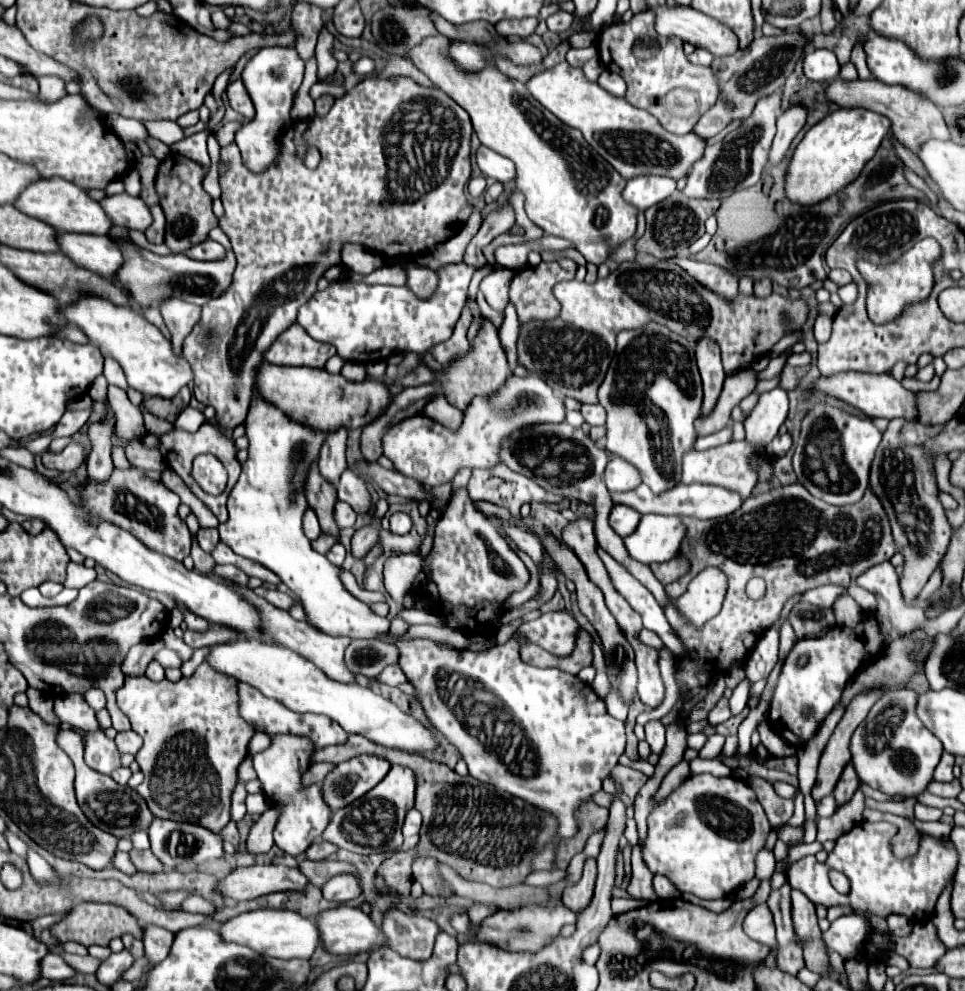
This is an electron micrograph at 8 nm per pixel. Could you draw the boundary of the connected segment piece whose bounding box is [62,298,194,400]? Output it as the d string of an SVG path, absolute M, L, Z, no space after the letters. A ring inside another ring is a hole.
M82 298L72 306L62 306L62 314L68 322L80 326L90 342L100 346L102 354L118 360L130 388L142 392L144 396L160 396L170 400L182 386L192 382L194 374L190 362L182 354L176 354L172 342L166 340L164 334L142 314L134 312L130 304L114 306L102 298Z

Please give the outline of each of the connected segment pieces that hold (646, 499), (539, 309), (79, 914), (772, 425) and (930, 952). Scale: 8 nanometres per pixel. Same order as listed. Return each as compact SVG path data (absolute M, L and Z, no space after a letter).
M640 484L636 490L630 492L616 492L612 494L612 504L626 504L630 508L640 508L640 514L680 514L680 516L694 516L700 520L712 520L720 516L728 516L740 508L742 498L738 492L730 492L728 488L718 488L710 484L678 484L676 488L656 496L650 492L646 484Z
M558 258L552 262L540 262L538 266L524 266L514 272L510 284L510 302L516 308L518 322L528 324L530 320L552 320L558 318L560 304L554 298L554 284L562 280L572 280L576 274L576 262L570 258Z
M86 902L86 904L78 904L78 908L74 908L68 916L64 916L60 922L56 922L50 932L60 940L60 942L80 942L86 948L92 944L98 946L108 946L112 938L118 938L122 934L132 934L136 938L144 936L144 928L140 926L140 922L126 910L126 908L118 908L116 904L96 904L96 902Z
M776 386L770 392L764 392L750 412L746 426L746 440L752 444L770 444L772 438L778 434L778 428L788 418L788 392L782 386Z
M928 920L922 924L914 924L912 934L906 938L894 936L892 952L902 954L914 968L930 968L946 954L946 946L942 946L936 936L934 924Z

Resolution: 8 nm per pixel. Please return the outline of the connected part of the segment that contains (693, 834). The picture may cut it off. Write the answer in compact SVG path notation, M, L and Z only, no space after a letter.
M694 774L648 816L648 838L642 854L648 868L654 874L658 872L666 876L680 892L690 892L706 900L724 898L754 878L754 858L760 848L764 848L770 830L772 826L764 814L764 808L746 780L734 776L716 778L712 774Z

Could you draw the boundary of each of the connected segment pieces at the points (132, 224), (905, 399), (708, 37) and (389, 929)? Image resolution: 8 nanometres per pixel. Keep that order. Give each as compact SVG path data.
M114 194L106 196L100 204L106 210L106 214L112 218L112 222L118 226L146 232L146 228L152 224L150 206L138 196L134 198L130 194Z
M842 372L832 378L822 376L816 382L816 390L824 394L832 394L846 404L862 410L870 418L904 418L906 422L918 422L918 400L916 394L906 390L894 376L890 374L862 374L862 372Z
M658 4L658 6L652 6L650 10L656 16L654 28L660 36L678 36L684 42L694 44L696 48L704 48L704 50L712 52L714 56L728 56L728 54L734 54L738 50L738 38L734 36L734 32L730 28L726 28L724 24L718 24L718 20L714 20L710 16L704 16L702 12L694 10L692 6Z
M388 910L382 920L382 932L390 940L390 948L404 958L428 960L432 956L434 938L440 928L422 916L398 916Z

